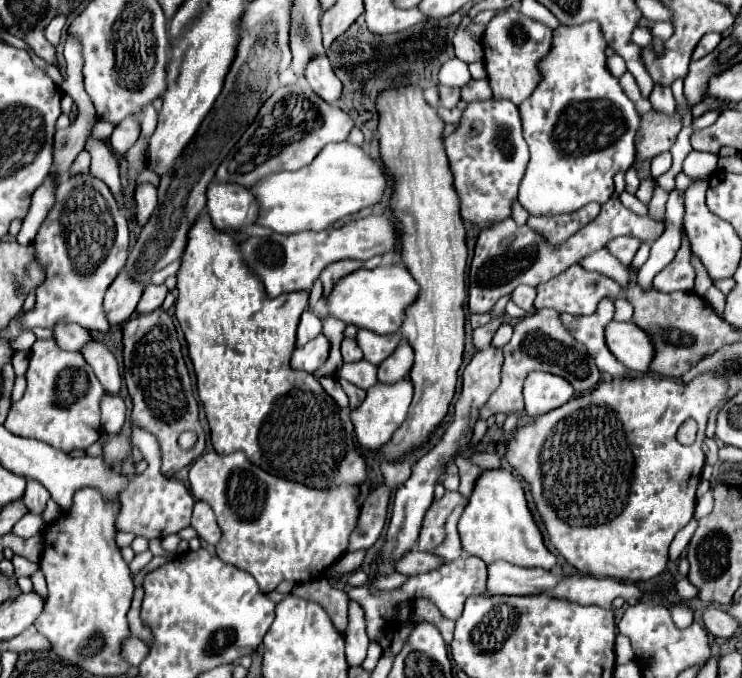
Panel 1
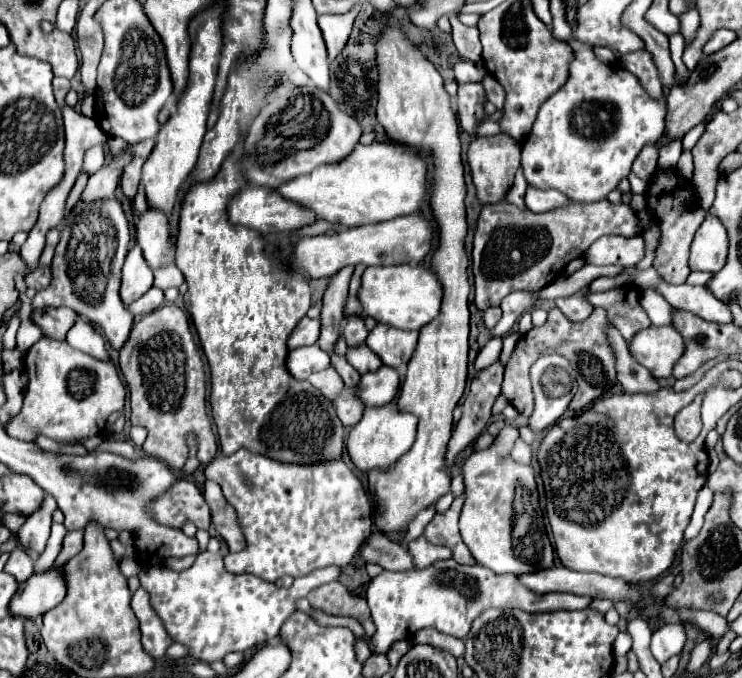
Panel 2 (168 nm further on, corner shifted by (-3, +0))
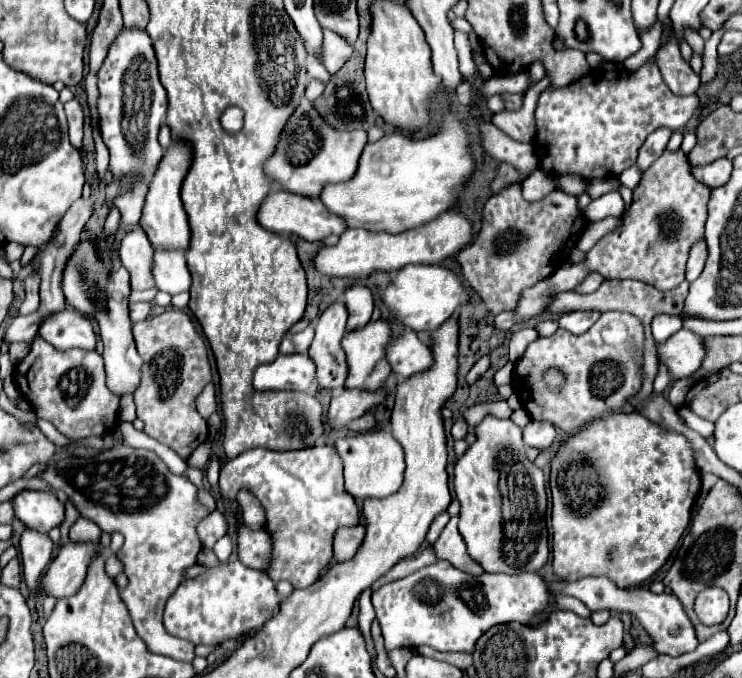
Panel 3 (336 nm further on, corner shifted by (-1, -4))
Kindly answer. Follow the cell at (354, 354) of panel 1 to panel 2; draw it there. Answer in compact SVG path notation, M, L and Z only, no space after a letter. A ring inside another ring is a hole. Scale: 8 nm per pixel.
M349 315L345 319L345 325L343 325L343 337L347 341L349 347L359 347L365 343L367 339L367 327L365 327L365 321L363 317L357 317L357 315Z

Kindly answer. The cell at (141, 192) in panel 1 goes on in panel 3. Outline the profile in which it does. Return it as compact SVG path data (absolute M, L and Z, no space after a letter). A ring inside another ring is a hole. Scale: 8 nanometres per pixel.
M153 247L153 277L159 291L167 291L171 295L189 291L191 275L185 265L185 251L181 249L161 249Z

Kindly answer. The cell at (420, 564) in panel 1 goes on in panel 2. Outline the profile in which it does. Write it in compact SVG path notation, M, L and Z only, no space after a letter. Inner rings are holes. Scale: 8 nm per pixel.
M373 531L367 541L359 547L359 555L367 563L377 563L389 571L407 571L413 569L411 555L405 547L395 541L389 541L383 533Z

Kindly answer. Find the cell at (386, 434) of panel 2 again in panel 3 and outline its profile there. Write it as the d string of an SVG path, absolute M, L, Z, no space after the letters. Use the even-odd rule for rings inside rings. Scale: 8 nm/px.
M375 427L365 433L343 435L335 441L335 449L345 465L345 489L359 499L365 497L387 497L393 495L403 481L403 447L391 435L389 429Z

